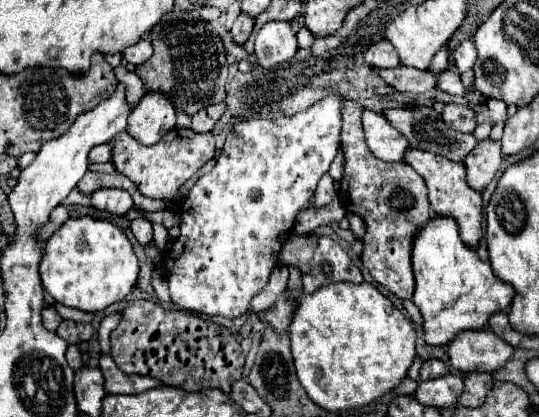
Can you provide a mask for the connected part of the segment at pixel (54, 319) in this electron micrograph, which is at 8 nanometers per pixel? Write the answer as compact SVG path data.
M45 308L45 310L43 310L43 326L45 326L47 330L55 332L57 326L61 324L61 320L63 320L63 318L57 314L55 308Z

